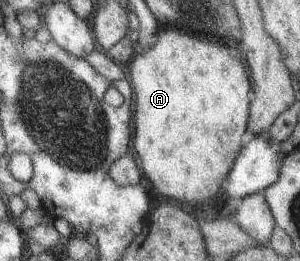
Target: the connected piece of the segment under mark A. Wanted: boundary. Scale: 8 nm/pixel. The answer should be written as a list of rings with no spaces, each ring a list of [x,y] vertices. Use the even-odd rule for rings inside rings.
[[[168,24],[162,26],[153,39],[152,46],[140,50],[125,65],[135,100],[134,150],[142,172],[158,194],[193,206],[210,204],[216,200],[236,156],[249,141],[246,130],[251,102],[248,94],[252,90],[249,70],[244,68],[244,60],[238,56],[236,60],[230,58],[228,50],[208,34],[192,33],[188,29],[184,32]]]

